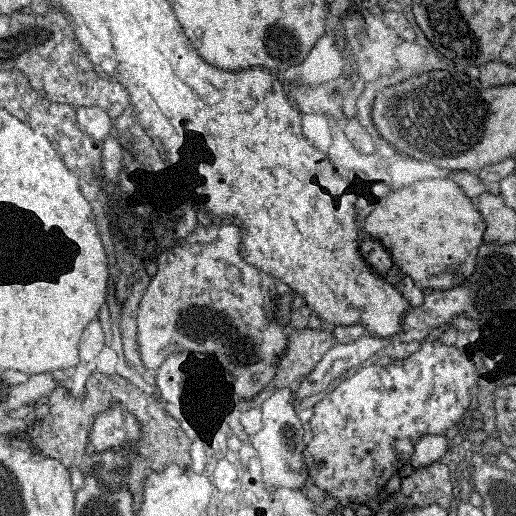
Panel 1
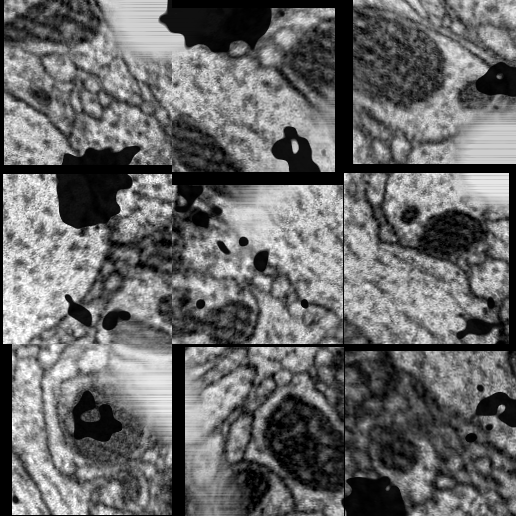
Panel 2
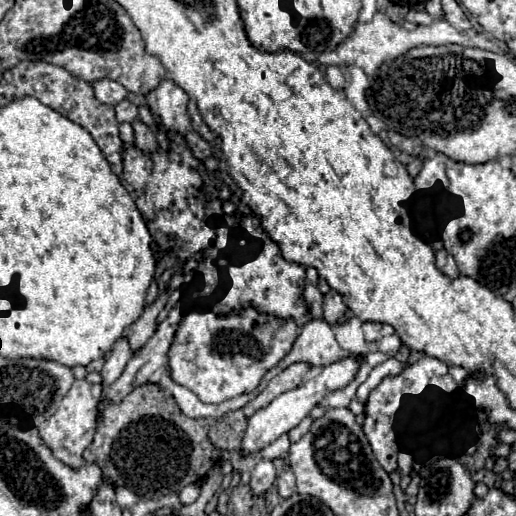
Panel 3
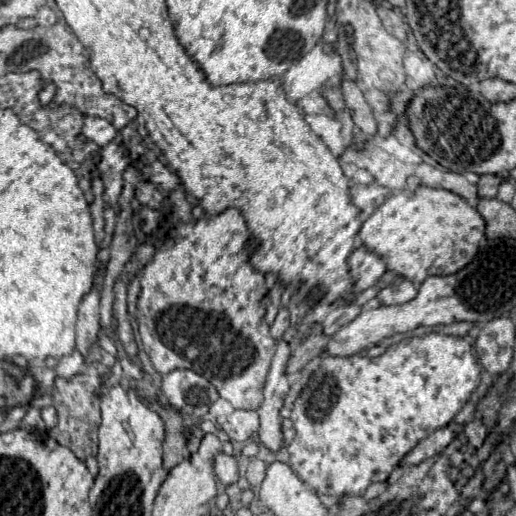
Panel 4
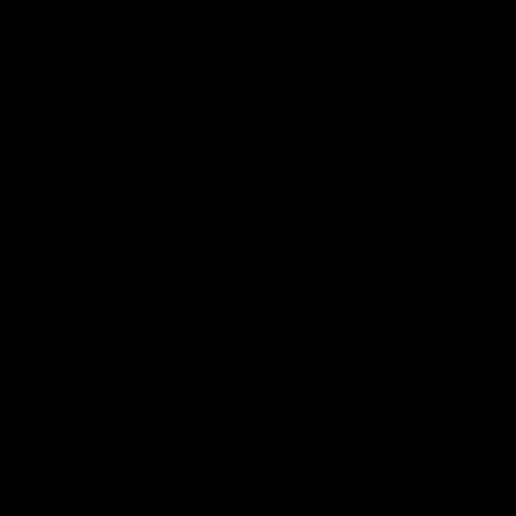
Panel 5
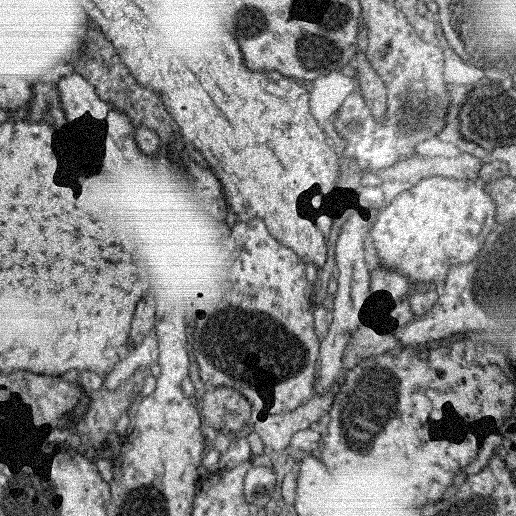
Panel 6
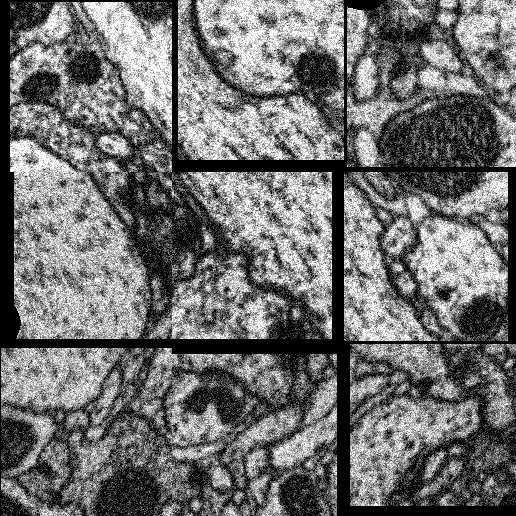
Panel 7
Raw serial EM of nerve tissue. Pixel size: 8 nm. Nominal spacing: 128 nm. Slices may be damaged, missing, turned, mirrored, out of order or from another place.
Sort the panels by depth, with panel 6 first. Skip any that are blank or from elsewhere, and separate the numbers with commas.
6, 4, 1, 7, 3, 2

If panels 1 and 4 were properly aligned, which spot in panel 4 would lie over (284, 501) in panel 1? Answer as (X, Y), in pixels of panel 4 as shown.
(283, 496)

